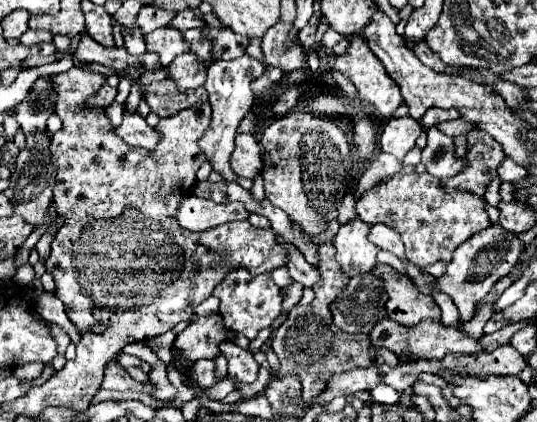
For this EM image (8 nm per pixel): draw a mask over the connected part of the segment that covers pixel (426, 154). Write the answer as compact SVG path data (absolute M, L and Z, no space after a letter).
M435 126L427 132L427 146L423 148L423 158L427 172L439 180L445 180L445 172L463 170L463 160L455 156L455 144L451 136L445 136Z

